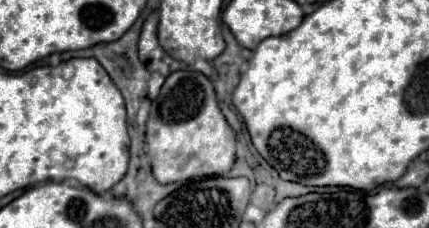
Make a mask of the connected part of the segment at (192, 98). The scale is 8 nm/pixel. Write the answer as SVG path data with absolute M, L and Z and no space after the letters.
M176 71L166 77L158 99L150 107L146 145L152 175L158 183L226 175L230 171L236 159L236 135L224 119L214 85L206 75L200 71Z

